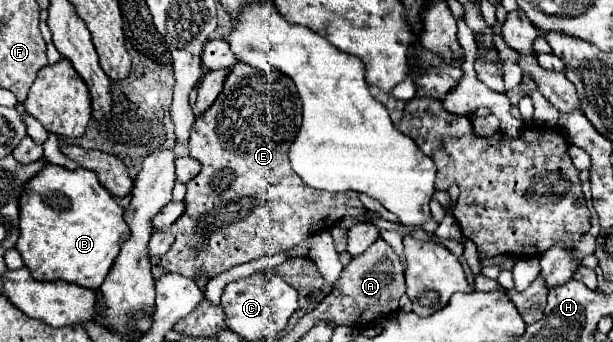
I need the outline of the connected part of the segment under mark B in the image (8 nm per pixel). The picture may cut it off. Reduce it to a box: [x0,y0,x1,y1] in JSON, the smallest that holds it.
[16,163,130,289]

